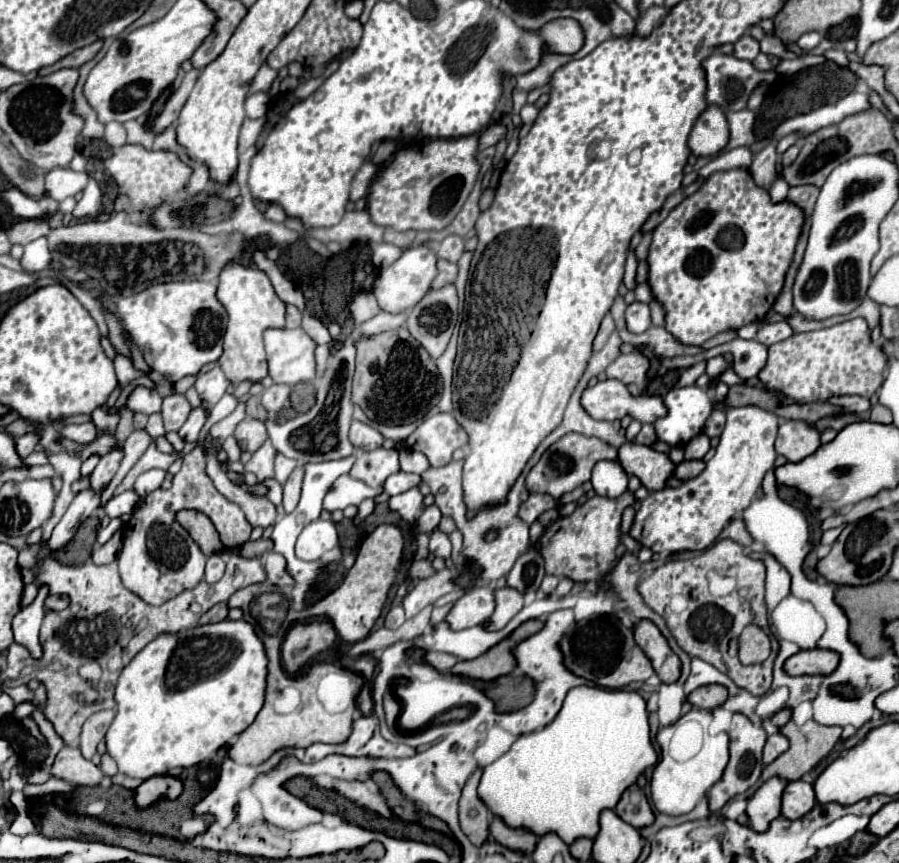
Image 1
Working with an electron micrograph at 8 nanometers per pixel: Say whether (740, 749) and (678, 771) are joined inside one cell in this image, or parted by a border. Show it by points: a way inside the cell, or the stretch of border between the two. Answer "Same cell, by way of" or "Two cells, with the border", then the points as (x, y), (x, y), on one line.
Two cells, with the border (706, 797), (707, 792), (723, 778), (725, 768), (730, 760), (729, 750)

